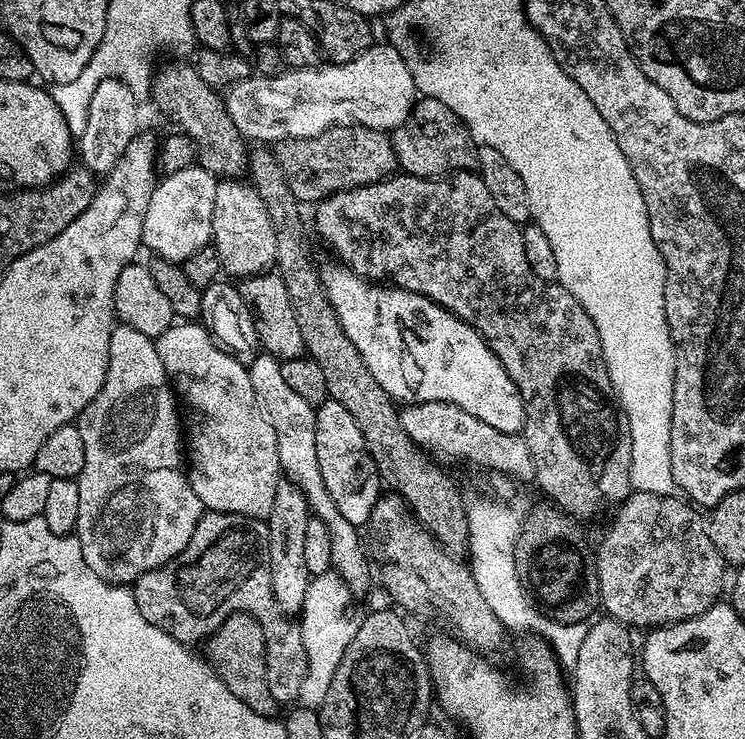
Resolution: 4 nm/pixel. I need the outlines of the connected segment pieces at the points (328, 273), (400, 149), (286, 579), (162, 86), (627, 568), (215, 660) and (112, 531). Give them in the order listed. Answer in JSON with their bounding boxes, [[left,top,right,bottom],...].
[[319,262,524,434],[391,99,478,176],[266,479,310,614],[150,62,249,178],[594,491,726,630],[206,612,278,716],[74,323,206,585]]

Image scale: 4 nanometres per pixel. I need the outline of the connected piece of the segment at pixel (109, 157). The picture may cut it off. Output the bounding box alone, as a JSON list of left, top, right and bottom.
[78,78,141,174]

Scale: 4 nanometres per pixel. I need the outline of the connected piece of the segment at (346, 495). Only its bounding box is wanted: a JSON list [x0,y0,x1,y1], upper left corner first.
[314,398,382,526]

